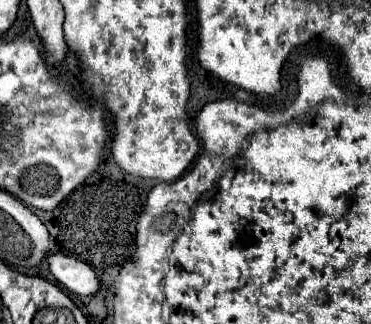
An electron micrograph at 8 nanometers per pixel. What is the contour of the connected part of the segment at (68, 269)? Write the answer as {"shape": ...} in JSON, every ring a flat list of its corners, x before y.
{"shape":[[53,254,49,256,49,270,57,282,61,282,69,292,79,296,93,296,101,290,97,274,81,260,71,256]]}

